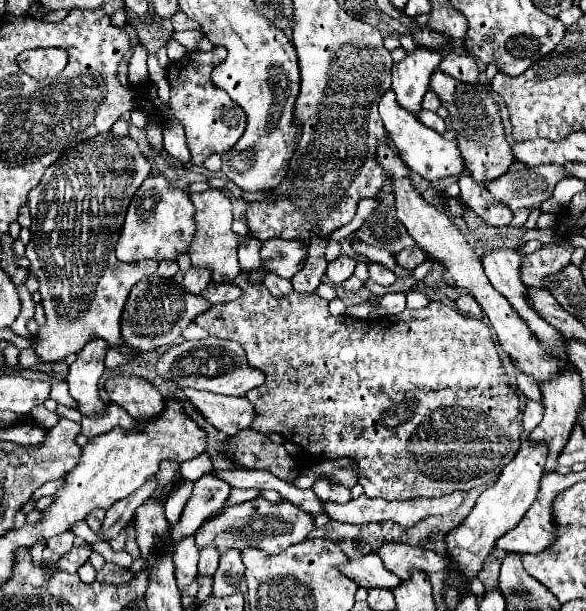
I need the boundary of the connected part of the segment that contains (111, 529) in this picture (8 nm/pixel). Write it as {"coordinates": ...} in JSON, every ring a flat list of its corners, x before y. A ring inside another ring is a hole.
{"coordinates":[[151,476,145,480,145,484,141,488,137,488,133,494,129,494,127,498,123,500,117,500,115,506,111,506,105,514,105,520,103,520,103,534,111,540,113,536,117,536,125,526,127,522,133,518,133,512,147,502,147,498,153,496,157,488,157,476]]}

